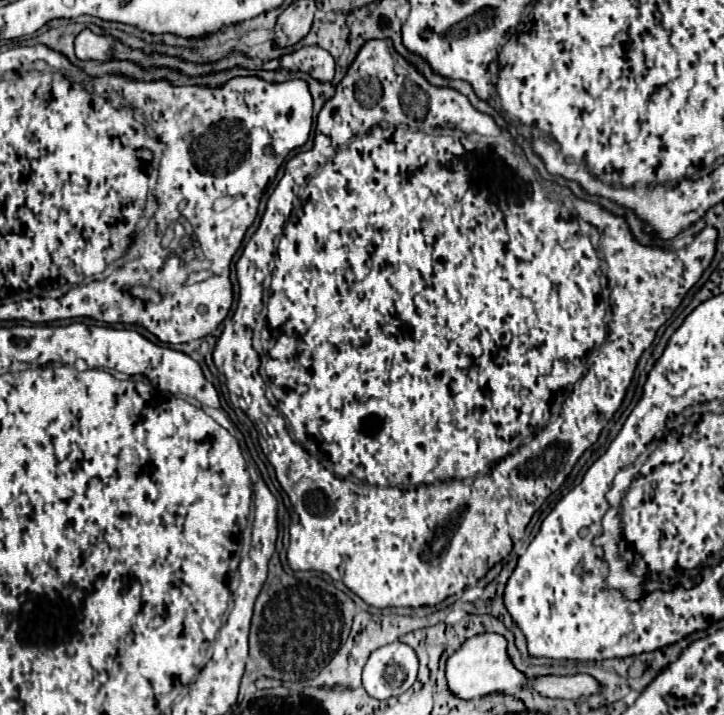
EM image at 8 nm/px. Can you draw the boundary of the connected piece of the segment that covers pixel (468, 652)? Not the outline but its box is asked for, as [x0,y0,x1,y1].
[447,633,525,699]

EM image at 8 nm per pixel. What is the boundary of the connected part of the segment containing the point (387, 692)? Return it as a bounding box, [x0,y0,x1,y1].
[363,641,417,699]

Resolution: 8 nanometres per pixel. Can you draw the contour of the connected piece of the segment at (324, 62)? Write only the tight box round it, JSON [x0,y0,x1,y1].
[279,47,335,83]

